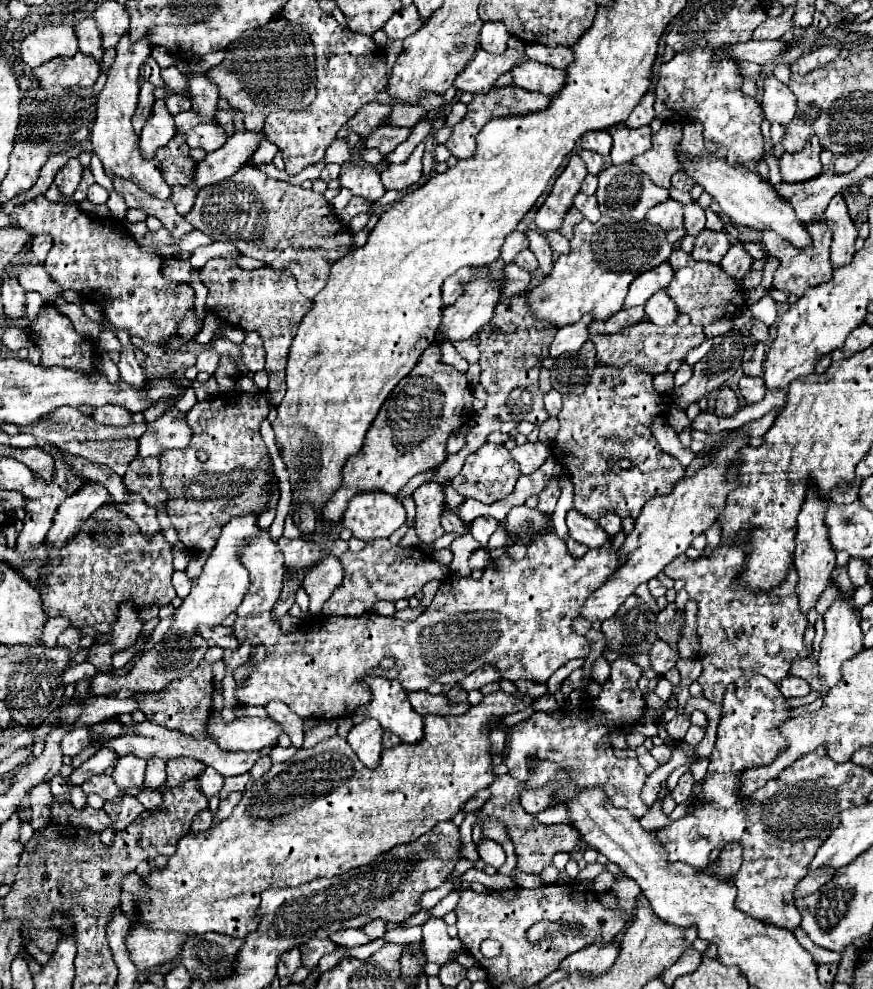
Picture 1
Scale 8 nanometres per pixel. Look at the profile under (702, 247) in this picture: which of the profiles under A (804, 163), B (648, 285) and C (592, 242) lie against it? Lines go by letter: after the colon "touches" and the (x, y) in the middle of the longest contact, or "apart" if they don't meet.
A: apart
B: apart
C: apart

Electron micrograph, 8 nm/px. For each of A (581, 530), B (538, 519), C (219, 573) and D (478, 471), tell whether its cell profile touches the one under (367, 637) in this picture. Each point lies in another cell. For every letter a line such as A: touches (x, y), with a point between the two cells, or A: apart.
A: touches (600, 545)
B: touches (535, 537)
C: touches (245, 568)
D: apart

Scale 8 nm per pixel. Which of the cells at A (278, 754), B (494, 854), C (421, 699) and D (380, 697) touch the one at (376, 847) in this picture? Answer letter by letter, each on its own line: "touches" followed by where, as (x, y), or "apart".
A: touches (286, 760)
B: apart
C: touches (449, 714)
D: touches (421, 739)

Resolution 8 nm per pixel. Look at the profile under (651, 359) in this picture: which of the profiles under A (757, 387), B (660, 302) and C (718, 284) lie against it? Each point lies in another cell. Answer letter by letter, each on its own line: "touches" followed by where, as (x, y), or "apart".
A: apart
B: touches (658, 325)
C: touches (696, 324)

